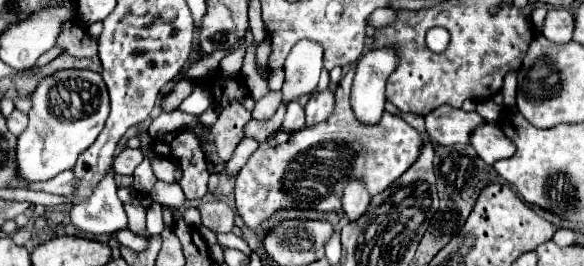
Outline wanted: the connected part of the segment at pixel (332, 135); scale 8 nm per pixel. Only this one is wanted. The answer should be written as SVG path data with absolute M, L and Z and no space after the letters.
M356 65L348 67L348 73L342 77L338 89L336 89L336 113L332 113L332 117L328 117L328 121L322 121L320 125L314 127L306 127L298 133L272 133L264 143L260 143L260 147L256 149L256 153L250 157L246 169L242 169L242 173L236 179L236 207L242 211L242 219L248 221L250 229L256 229L262 221L266 221L274 211L282 209L282 207L302 207L302 209L318 209L322 213L330 213L342 207L342 189L344 185L354 179L354 177L362 177L366 183L368 193L380 193L384 189L388 189L420 155L420 149L424 145L422 135L410 127L404 119L384 113L382 121L378 125L362 125L358 123L358 119L352 113L350 107L350 85L352 85L352 77L354 77L354 69Z

